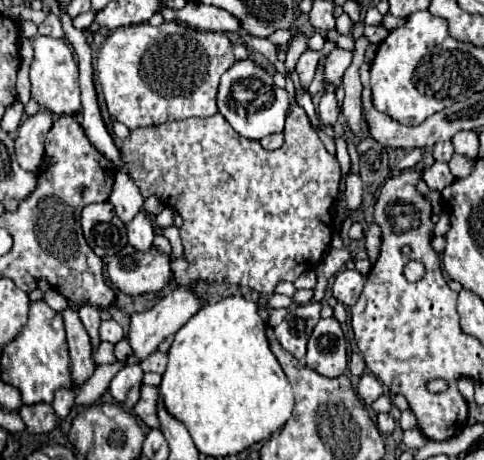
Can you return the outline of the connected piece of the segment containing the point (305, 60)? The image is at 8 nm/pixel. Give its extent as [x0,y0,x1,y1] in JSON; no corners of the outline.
[295,41,336,90]

